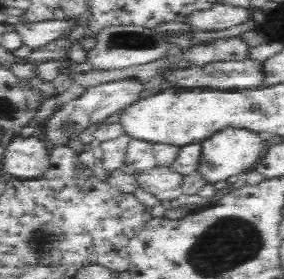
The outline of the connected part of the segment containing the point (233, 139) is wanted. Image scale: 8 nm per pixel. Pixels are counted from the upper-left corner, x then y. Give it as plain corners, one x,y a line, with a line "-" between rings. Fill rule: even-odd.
228,126
213,133
201,143
203,146
203,159
199,167
200,175
208,183
218,183
231,177
248,173
254,168
255,162
261,157
266,145
266,136
255,130
247,129
245,126

